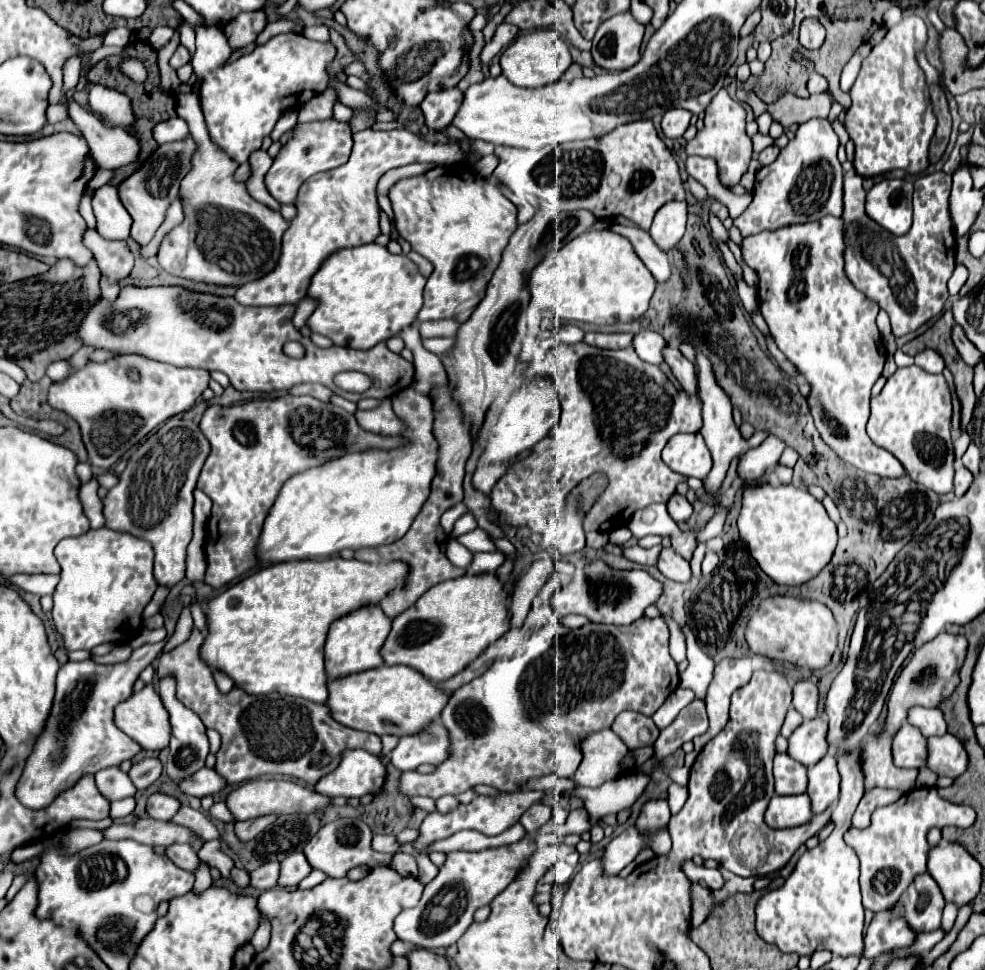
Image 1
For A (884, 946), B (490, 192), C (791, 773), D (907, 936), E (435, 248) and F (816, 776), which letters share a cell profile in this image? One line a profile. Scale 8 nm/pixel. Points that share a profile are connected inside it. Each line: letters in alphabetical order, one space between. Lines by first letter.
A D
B E
C
F

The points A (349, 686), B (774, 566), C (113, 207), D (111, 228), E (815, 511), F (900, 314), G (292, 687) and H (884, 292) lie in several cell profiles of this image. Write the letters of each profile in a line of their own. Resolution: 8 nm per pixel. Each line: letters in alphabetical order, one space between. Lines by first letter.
A
B E
C D
F H
G

